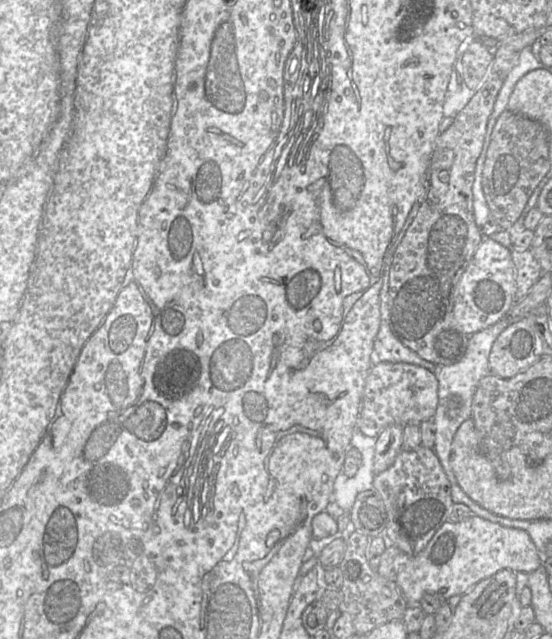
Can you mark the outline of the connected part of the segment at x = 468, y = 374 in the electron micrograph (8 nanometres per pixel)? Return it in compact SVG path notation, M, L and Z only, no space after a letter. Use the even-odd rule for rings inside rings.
M504 317L496 324L472 334L469 338L466 353L459 362L452 365L436 366L437 371L433 372L438 380L438 406L432 419L435 425L435 444L433 451L438 457L451 484L451 497L453 502L466 505L476 516L478 516L478 511L475 509L477 504L461 489L450 465L452 441L459 426L465 420L472 417L472 401L479 381L491 374L489 355L494 341L505 328L523 318Z

